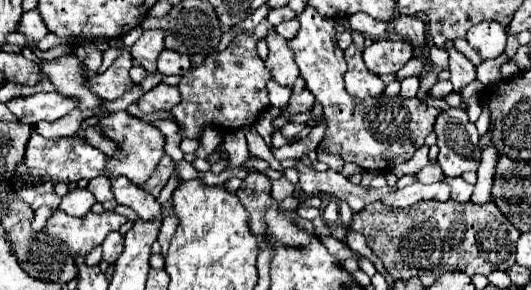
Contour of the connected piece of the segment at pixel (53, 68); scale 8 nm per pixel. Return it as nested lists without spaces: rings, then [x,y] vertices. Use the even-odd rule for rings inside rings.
[[[73,54],[59,56],[49,62],[41,64],[41,72],[49,76],[57,92],[65,96],[77,96],[79,98],[79,110],[89,108],[101,108],[105,102],[97,98],[91,90],[85,88],[85,76],[83,76],[83,62],[77,60]]]

